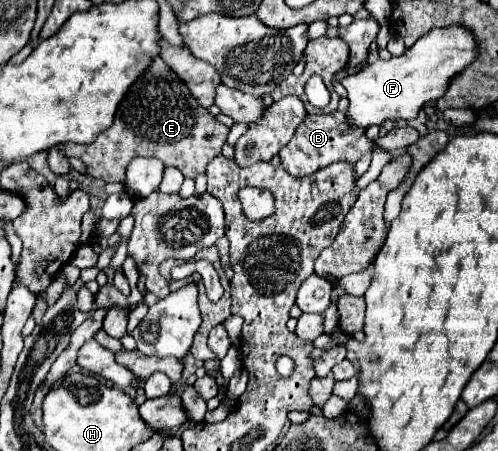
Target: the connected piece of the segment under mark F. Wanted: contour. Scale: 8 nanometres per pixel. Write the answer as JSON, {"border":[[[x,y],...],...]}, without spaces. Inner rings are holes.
{"border":[[[454,25],[446,29],[432,29],[426,37],[418,39],[418,43],[402,57],[368,63],[362,71],[340,81],[350,101],[346,123],[350,127],[370,127],[381,126],[388,119],[416,119],[418,111],[426,103],[436,101],[446,93],[450,79],[466,65],[470,65],[470,61],[474,61],[474,53],[474,35],[466,33],[466,29],[462,29],[460,25]]]}

